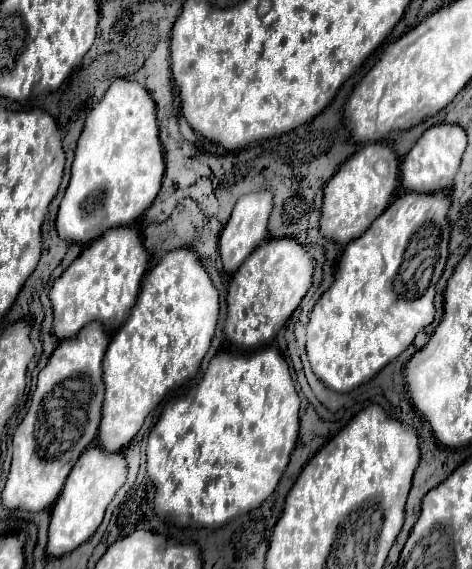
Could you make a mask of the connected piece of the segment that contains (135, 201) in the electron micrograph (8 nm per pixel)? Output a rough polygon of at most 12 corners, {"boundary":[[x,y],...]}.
{"boundary":[[116,79],[86,115],[56,217],[90,243],[164,177],[156,103]]}

